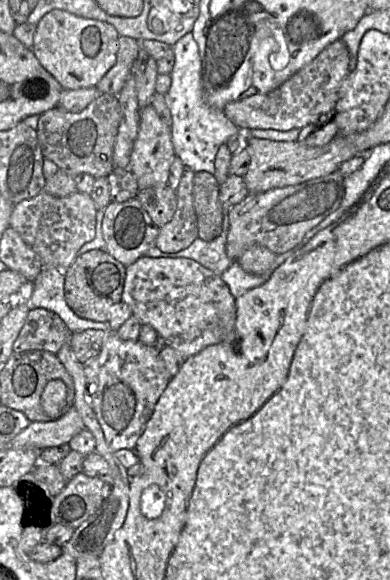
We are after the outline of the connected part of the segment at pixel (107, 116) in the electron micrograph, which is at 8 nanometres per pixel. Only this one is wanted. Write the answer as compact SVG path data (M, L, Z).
M100 93L80 112L68 112L58 106L43 112L39 116L35 130L43 158L51 160L59 170L71 176L90 174L96 179L99 177L107 177L113 169L112 155L119 123L120 106L118 97Z

